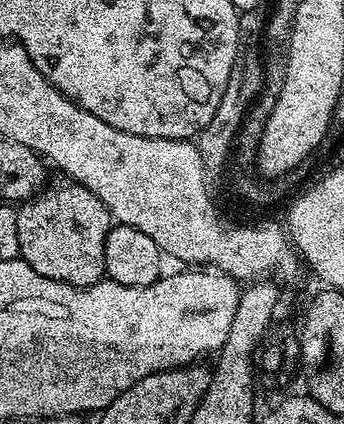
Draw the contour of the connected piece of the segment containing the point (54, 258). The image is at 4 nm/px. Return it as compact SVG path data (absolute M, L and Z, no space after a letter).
M60 178L57 184L49 183L47 187L36 193L31 200L23 201L19 205L16 217L18 218L18 246L19 259L27 262L42 278L50 278L58 282L66 282L70 286L85 288L105 279L104 251L106 238L113 226L113 218L106 210L102 198L77 180Z

